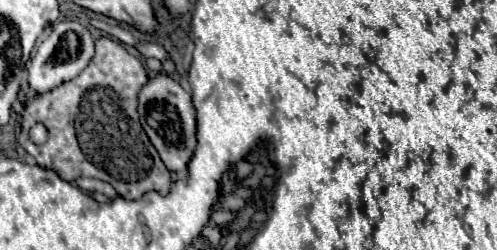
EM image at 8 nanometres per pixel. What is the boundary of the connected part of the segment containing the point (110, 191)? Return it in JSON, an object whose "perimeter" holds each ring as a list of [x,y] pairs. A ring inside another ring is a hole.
{"perimeter":[[[78,178],[74,184],[82,190],[86,190],[86,192],[102,192],[108,198],[116,196],[116,190],[108,182],[102,182],[102,180],[96,180],[96,178]]]}

